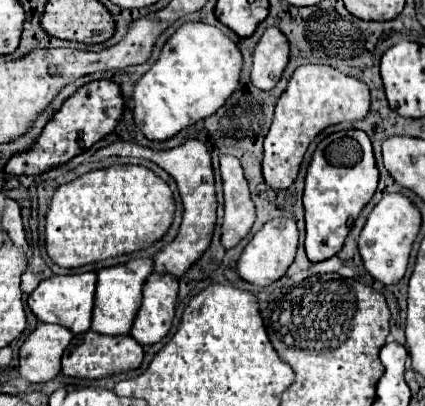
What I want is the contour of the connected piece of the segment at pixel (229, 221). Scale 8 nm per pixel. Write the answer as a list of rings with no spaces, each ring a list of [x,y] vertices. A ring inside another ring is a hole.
[[[220,156],[220,174],[224,182],[222,246],[228,250],[236,246],[250,232],[256,214],[248,192],[248,182],[244,178],[238,158]]]

